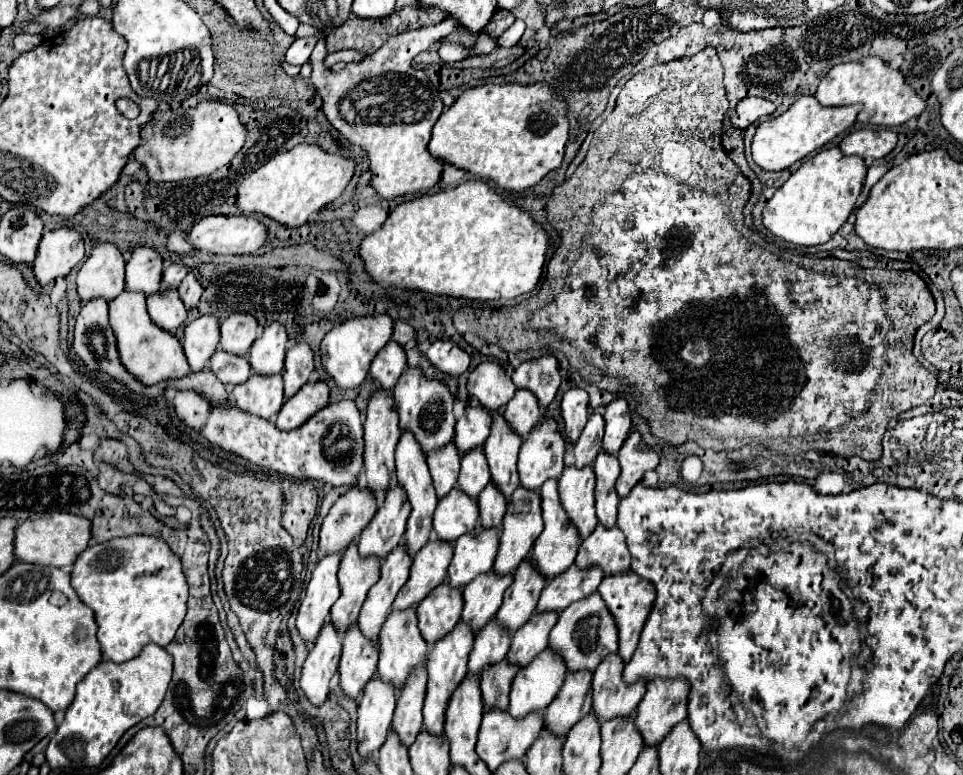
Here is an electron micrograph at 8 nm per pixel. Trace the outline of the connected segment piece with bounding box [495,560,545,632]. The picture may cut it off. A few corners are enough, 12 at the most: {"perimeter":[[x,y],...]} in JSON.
{"perimeter":[[523,560],[495,616],[517,632],[533,616],[543,576]]}

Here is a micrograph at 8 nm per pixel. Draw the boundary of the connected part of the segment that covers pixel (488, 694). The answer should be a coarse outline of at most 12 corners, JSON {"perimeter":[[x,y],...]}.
{"perimeter":[[507,660],[481,676],[485,710],[507,710],[517,666]]}

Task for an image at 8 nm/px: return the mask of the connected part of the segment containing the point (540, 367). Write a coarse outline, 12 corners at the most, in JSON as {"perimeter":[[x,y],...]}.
{"perimeter":[[555,356],[527,360],[511,378],[543,408],[561,384]]}

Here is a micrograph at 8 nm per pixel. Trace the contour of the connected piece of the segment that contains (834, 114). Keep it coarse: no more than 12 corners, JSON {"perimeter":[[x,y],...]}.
{"perimeter":[[799,98],[757,126],[751,154],[779,172],[855,124],[861,106]]}

